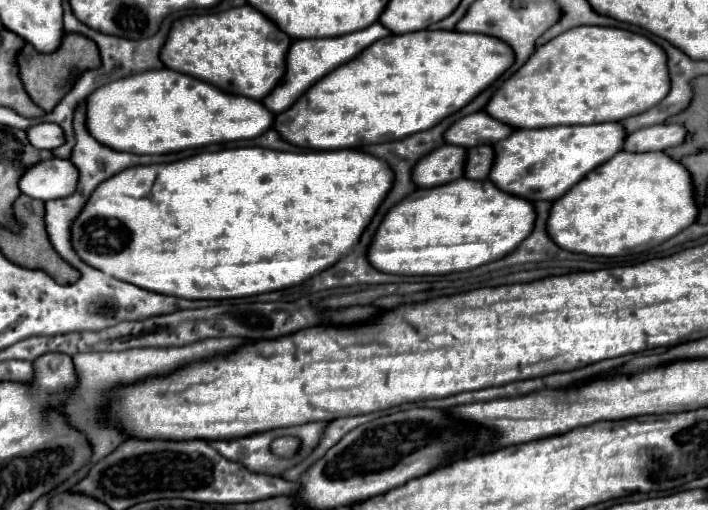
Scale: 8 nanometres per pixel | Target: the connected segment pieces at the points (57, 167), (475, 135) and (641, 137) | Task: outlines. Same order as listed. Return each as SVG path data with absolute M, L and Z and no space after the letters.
M52 157L44 163L36 163L36 167L30 167L20 177L20 191L28 197L50 201L50 199L62 199L76 191L78 173L76 167L68 159Z
M478 111L472 115L466 115L458 121L454 121L446 131L444 131L444 141L450 145L494 145L500 139L506 139L514 129L492 119L488 113Z
M652 125L628 133L622 145L622 151L664 151L668 147L680 145L686 137L686 129L682 125Z

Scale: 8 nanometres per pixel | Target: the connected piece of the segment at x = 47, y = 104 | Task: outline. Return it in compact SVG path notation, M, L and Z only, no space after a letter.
M64 33L62 43L54 53L38 53L30 43L24 43L24 47L18 53L16 63L18 63L18 75L24 83L26 93L30 95L34 103L38 103L48 113L72 89L74 79L80 75L80 71L100 67L100 55L92 39L80 33Z

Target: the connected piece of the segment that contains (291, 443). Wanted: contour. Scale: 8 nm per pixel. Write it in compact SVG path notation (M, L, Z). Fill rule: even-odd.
M282 437L272 443L272 451L276 455L294 455L296 449L298 449L298 439L294 437Z

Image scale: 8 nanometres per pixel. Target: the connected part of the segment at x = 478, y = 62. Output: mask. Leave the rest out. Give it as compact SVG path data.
M414 31L414 33L404 33L404 35L388 35L388 39L380 39L376 43L372 43L372 47L366 47L356 59L352 59L352 63L344 63L344 67L338 67L336 71L324 75L324 79L316 81L298 101L292 109L288 109L286 113L276 115L276 123L274 129L280 133L280 137L284 141L288 141L290 145L302 147L302 149L314 149L314 151L332 151L332 149L354 149L354 147L362 147L368 143L386 143L392 139L404 139L406 135L412 135L416 131L426 131L430 127L434 127L436 123L440 123L444 117L456 113L458 109L462 109L466 103L470 103L482 89L486 89L492 81L496 81L514 61L514 53L512 49L494 37L488 35L480 35L480 33L458 33L458 31Z

